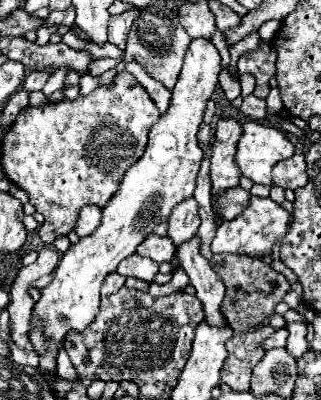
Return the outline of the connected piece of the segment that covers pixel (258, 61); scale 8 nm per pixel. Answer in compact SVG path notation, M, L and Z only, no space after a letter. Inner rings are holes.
M262 43L258 51L248 51L238 61L238 73L250 73L256 77L254 95L266 99L266 85L275 76L276 50L268 43Z

